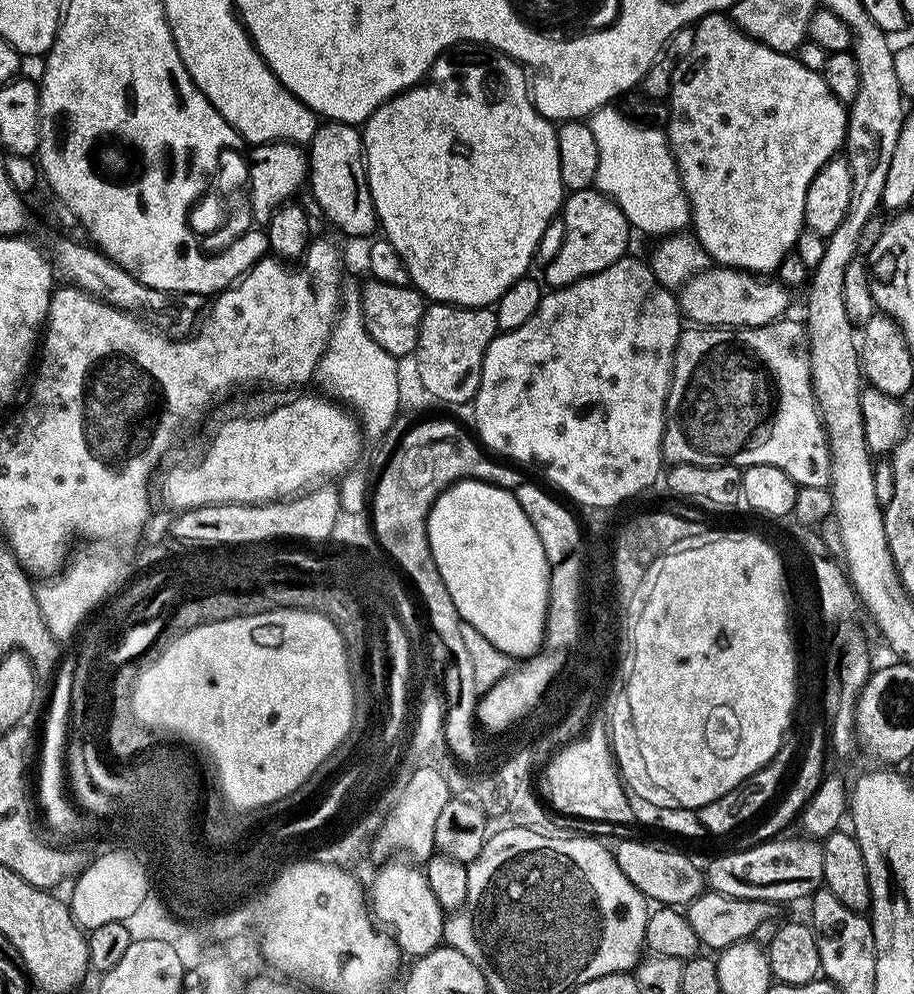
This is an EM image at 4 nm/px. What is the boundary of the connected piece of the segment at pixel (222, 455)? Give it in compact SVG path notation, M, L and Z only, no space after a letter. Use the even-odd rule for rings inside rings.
M323 394L315 395L280 404L265 416L232 416L222 421L197 464L180 464L161 478L163 503L173 510L206 507L207 504L267 504L295 497L317 482L328 482L331 476L347 473L360 452L362 429L347 407Z

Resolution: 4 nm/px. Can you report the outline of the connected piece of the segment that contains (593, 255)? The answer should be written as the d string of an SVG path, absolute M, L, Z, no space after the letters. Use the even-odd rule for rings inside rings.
M595 187L568 192L562 209L564 237L562 250L554 254L549 264L543 265L542 280L549 289L565 288L598 270L606 270L614 262L625 259L630 225L626 214L603 192Z

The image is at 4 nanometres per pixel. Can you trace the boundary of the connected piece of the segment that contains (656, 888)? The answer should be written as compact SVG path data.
M624 840L615 845L614 855L620 861L626 878L645 898L660 906L687 906L701 896L706 888L706 876L696 869L696 864L680 852L667 852L664 848L655 848L652 844L639 844L636 840Z

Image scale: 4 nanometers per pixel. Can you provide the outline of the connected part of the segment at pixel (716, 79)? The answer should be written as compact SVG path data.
M711 12L694 27L692 73L677 79L672 87L672 121L666 127L688 196L690 228L717 265L772 274L805 231L804 199L810 182L839 153L836 151L845 147L848 108L826 86L817 69L807 68L795 55L770 50L770 46L745 36L724 12Z

